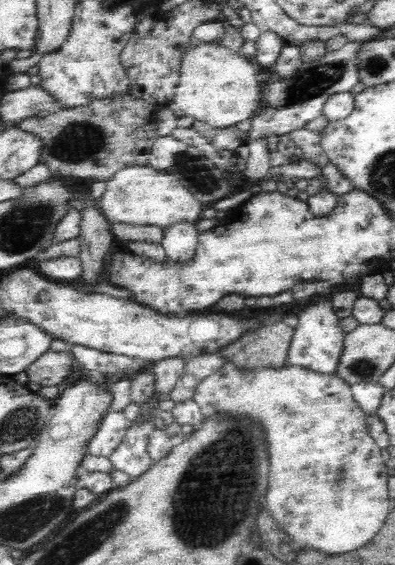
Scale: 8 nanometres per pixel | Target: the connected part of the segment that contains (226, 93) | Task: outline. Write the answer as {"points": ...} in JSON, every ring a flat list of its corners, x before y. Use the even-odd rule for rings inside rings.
{"points":[[198,43,180,58,178,83,173,89,172,105,180,115,190,115,210,127,223,128,248,119,254,111,261,84,261,69,254,61,224,46]]}

